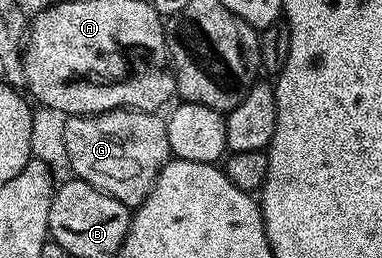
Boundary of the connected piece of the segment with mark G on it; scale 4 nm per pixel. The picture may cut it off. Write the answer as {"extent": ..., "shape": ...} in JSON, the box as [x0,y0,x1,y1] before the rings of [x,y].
{"extent":[62,108,171,206],"shape":[[[112,108],[109,112],[95,112],[93,114],[85,114],[83,116],[65,117],[66,125],[62,128],[62,144],[66,147],[66,160],[70,163],[70,168],[77,179],[88,182],[92,186],[96,186],[96,190],[107,192],[112,198],[116,198],[120,202],[124,202],[127,206],[137,206],[145,200],[147,193],[150,192],[151,186],[154,184],[155,177],[158,176],[159,169],[171,157],[171,150],[168,146],[168,130],[166,129],[165,119],[161,115],[152,112],[140,112],[137,108]]]}

